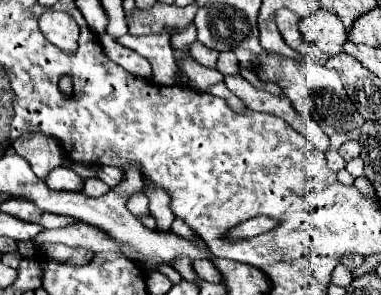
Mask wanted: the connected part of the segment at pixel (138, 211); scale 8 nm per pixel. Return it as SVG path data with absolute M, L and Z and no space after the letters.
M137 192L131 200L129 200L129 208L131 212L141 218L141 216L147 216L149 214L149 198L143 194L143 192Z

